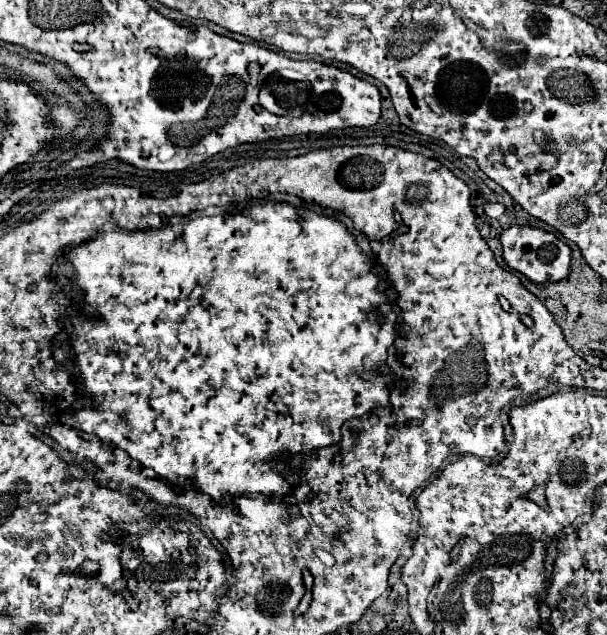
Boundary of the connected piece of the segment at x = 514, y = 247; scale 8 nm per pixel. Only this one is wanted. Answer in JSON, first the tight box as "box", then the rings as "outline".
{"box":[501,226,571,284],"outline":[[[509,226],[501,232],[501,246],[505,262],[535,284],[559,282],[571,272],[571,248],[551,232],[527,226]]]}

